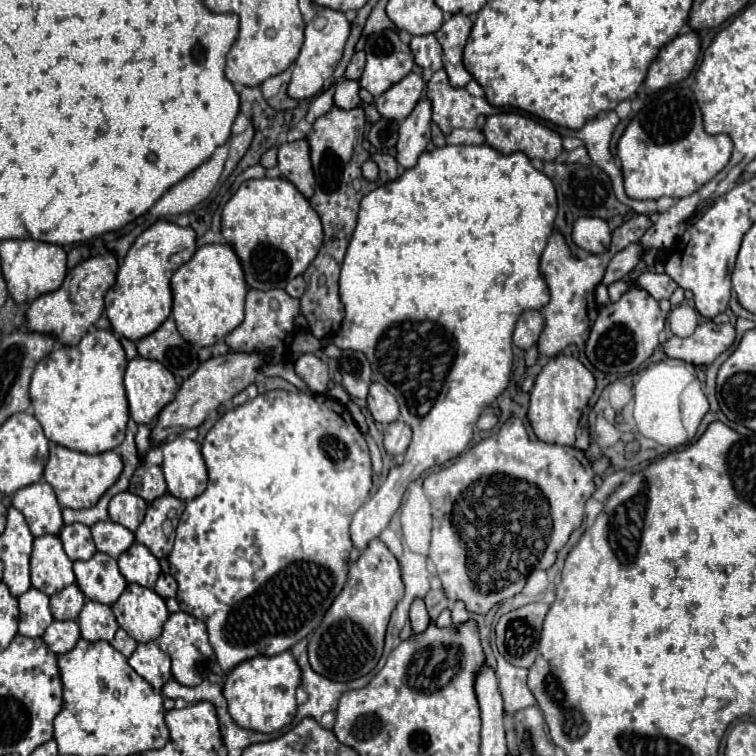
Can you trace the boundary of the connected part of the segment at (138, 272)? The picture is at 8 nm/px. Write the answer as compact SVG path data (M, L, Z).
M157 220L133 242L117 272L115 286L105 296L105 314L117 334L129 340L141 340L169 318L173 304L169 280L179 266L191 260L195 250L195 232L189 226L183 228L167 220Z

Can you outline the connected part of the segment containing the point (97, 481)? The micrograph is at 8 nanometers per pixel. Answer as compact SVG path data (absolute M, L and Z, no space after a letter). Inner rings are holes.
M51 444L49 462L45 466L45 480L53 486L61 508L87 508L99 502L99 498L107 492L107 488L115 484L121 470L123 462L115 452L83 454L59 444Z

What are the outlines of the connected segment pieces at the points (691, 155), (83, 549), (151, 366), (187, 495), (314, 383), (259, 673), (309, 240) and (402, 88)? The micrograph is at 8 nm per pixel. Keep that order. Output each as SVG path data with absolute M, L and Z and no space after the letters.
M665 88L643 106L631 120L617 144L623 162L625 192L635 200L657 200L661 196L683 198L697 192L731 158L733 142L727 134L711 136L703 130L701 110L689 88Z
M85 524L63 526L59 538L63 542L65 554L71 560L89 560L97 552L95 542L93 542L91 532L89 532L89 526L85 526Z
M133 358L125 370L125 392L129 416L137 424L151 424L157 414L175 398L175 376L155 360Z
M177 436L173 442L163 444L163 458L165 458L163 460L163 472L165 472L167 488L175 498L191 500L207 488L207 468L205 468L203 456L201 456L201 448L195 440Z
M305 354L295 362L295 374L309 386L313 394L327 394L329 372L327 364L313 354Z
M287 650L273 658L255 656L235 666L225 678L223 696L227 698L229 714L237 726L269 734L278 732L283 726L293 722L297 710L295 690L299 682L301 682L301 670L291 652Z
M261 178L243 182L223 208L221 234L225 236L225 242L239 256L247 284L257 290L285 288L287 282L291 282L295 276L301 276L307 270L307 266L313 262L323 242L323 228L317 212L311 208L309 200L305 200L303 194L283 178Z
M411 72L375 100L377 112L387 120L399 120L399 122L405 120L419 102L423 88L425 88L423 78Z

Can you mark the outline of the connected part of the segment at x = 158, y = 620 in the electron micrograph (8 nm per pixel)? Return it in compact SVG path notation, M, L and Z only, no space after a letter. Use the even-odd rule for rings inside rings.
M129 584L115 604L111 604L119 626L135 638L135 642L157 640L165 620L169 618L165 600L155 590Z

